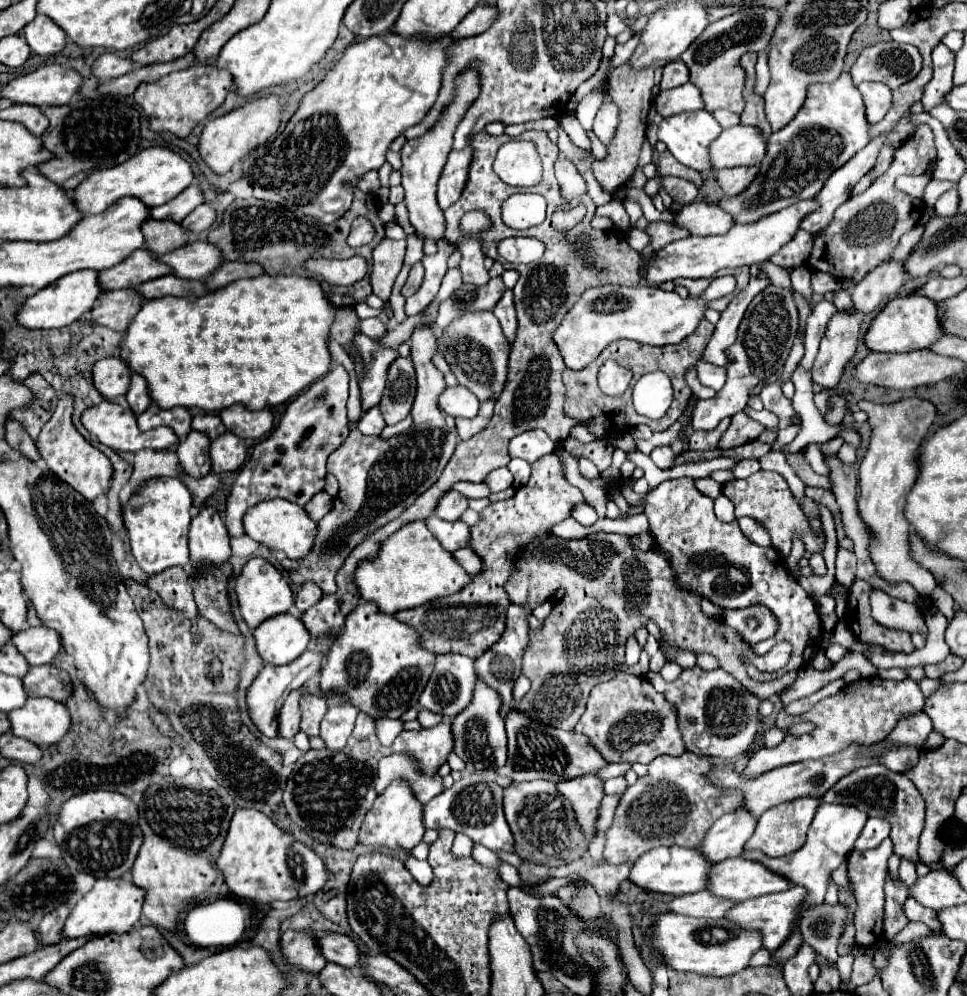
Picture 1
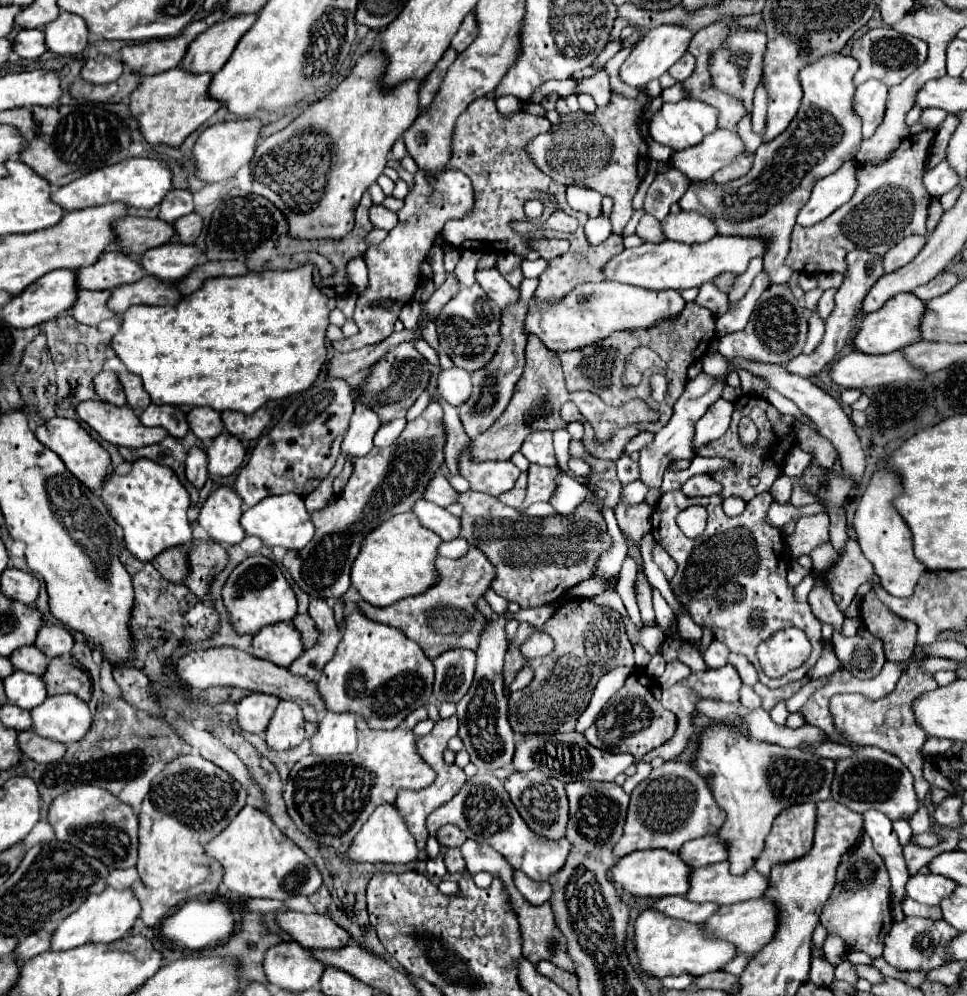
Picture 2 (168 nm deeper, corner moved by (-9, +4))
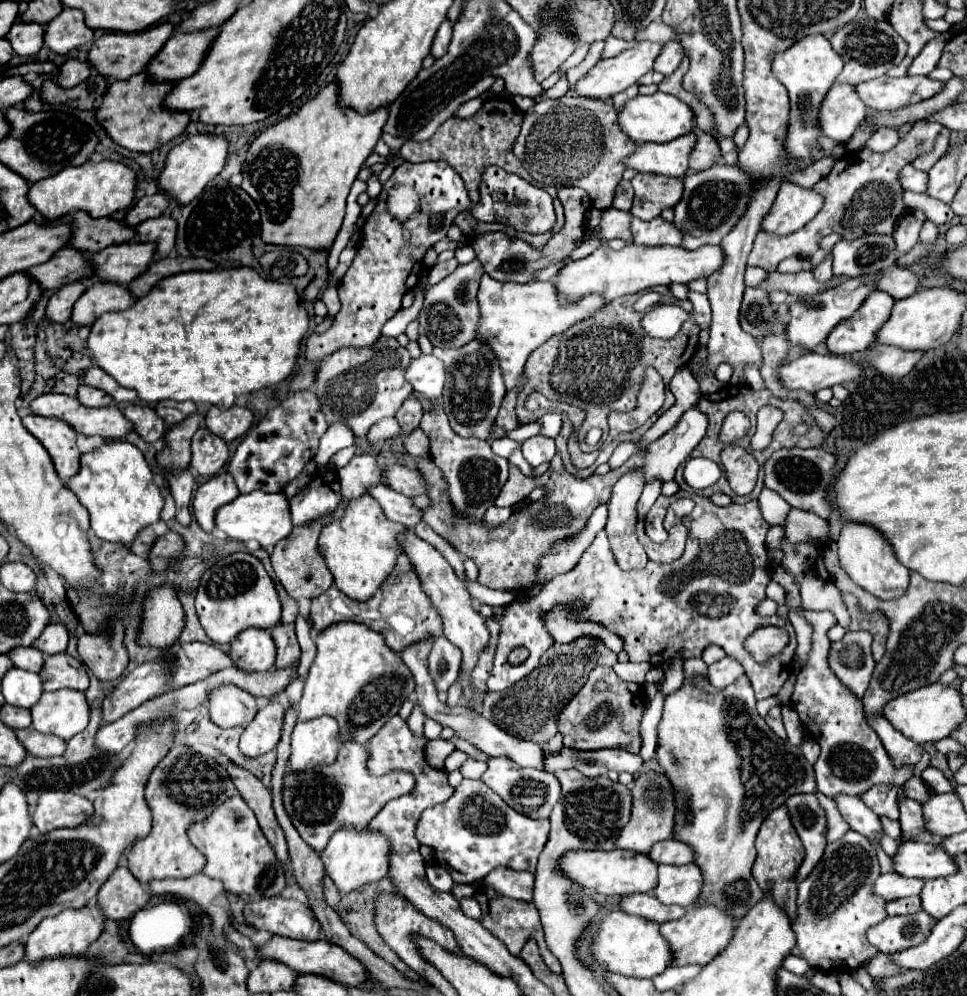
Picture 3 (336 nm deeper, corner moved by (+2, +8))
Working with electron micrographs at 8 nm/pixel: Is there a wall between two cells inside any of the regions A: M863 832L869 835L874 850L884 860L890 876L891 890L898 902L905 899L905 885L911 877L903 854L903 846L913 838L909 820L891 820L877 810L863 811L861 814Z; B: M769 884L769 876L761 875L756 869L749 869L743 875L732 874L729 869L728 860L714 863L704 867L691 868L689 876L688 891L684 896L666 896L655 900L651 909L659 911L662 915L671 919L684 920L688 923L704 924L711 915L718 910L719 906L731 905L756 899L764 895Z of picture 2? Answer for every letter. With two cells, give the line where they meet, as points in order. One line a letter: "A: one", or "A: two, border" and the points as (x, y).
A: two, border (893, 820), (893, 830), (897, 834), (898, 842), (902, 846)
B: two, border (682, 896), (696, 902), (714, 902), (718, 906)

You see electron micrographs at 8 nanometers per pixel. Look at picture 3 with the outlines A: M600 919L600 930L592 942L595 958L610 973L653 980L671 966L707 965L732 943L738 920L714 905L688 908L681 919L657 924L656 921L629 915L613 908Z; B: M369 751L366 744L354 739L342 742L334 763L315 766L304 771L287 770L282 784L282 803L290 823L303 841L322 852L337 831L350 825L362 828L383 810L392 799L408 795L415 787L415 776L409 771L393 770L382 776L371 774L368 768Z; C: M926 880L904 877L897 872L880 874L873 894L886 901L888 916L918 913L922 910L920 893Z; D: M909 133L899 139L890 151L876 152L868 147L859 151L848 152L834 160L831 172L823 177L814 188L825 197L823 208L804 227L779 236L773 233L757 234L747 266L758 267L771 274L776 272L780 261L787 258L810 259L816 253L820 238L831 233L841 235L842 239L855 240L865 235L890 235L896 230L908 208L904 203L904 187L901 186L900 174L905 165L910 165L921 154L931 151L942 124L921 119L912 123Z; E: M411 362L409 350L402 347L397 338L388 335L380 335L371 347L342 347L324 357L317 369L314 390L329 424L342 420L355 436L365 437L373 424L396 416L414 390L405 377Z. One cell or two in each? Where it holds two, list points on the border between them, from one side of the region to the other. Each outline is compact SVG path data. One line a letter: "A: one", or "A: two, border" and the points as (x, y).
A: two, border (660, 924), (660, 934), (670, 944), (676, 954), (673, 962), (674, 965)
B: one
C: two, border (919, 895), (894, 898), (886, 902)
D: one
E: one

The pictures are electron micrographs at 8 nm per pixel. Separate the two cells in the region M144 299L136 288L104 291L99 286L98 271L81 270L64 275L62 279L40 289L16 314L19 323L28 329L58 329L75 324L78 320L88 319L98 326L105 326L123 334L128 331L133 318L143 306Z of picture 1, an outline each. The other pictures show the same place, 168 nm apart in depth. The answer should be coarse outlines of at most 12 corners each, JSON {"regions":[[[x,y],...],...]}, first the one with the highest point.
{"regions":[[[74,271],[26,299],[28,329],[85,319],[103,292],[98,271]],[[136,288],[104,291],[86,319],[123,334],[144,299]]]}

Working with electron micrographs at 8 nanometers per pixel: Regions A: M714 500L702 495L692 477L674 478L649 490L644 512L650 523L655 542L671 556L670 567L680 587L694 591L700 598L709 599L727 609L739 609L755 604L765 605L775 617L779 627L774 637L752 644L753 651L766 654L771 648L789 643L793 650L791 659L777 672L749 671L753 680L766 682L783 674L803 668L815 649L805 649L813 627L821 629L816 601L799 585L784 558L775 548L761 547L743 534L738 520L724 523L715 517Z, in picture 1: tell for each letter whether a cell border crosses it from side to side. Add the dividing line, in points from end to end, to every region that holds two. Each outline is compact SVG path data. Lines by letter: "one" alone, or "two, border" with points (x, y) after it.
A: one

